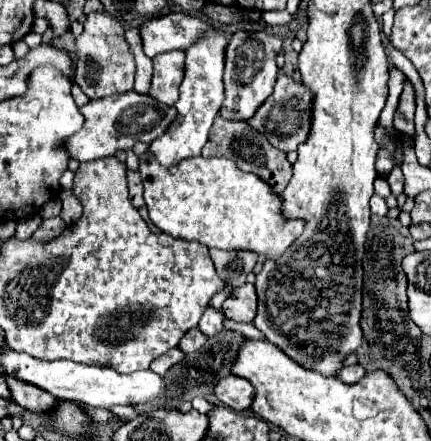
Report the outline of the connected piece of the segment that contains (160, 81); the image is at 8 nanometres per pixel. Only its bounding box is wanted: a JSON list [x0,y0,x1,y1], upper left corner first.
[150,51,184,105]

